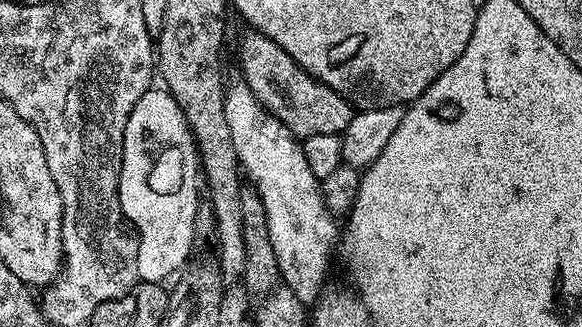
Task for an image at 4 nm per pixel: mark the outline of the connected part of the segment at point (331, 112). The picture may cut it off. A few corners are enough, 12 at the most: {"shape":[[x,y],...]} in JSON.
{"shape":[[275,39],[241,41],[245,86],[293,136],[340,135],[355,112]]}

